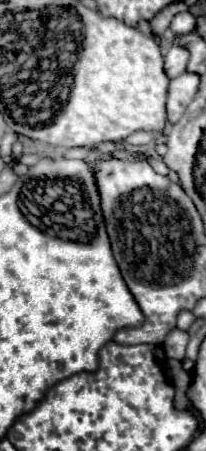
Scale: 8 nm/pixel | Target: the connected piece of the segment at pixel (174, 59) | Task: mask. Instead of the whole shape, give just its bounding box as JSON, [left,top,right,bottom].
[164,45,190,79]

